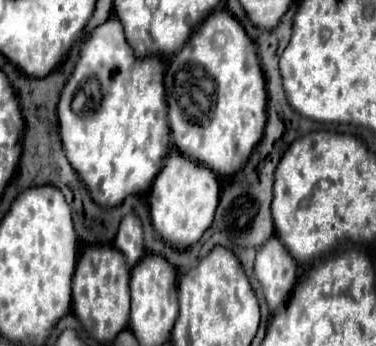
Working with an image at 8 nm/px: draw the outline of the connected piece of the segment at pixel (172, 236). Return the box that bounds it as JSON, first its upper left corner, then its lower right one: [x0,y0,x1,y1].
[149,150,221,248]

